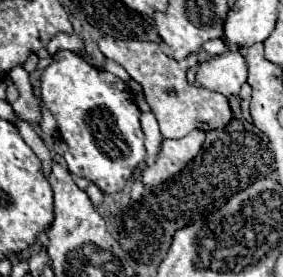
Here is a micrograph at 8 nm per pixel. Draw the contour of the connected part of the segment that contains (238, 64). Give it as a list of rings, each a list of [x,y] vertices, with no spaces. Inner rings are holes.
[[[225,52],[215,56],[211,62],[201,64],[197,72],[197,82],[203,88],[215,90],[219,94],[237,94],[241,84],[247,80],[247,60],[239,52]]]

